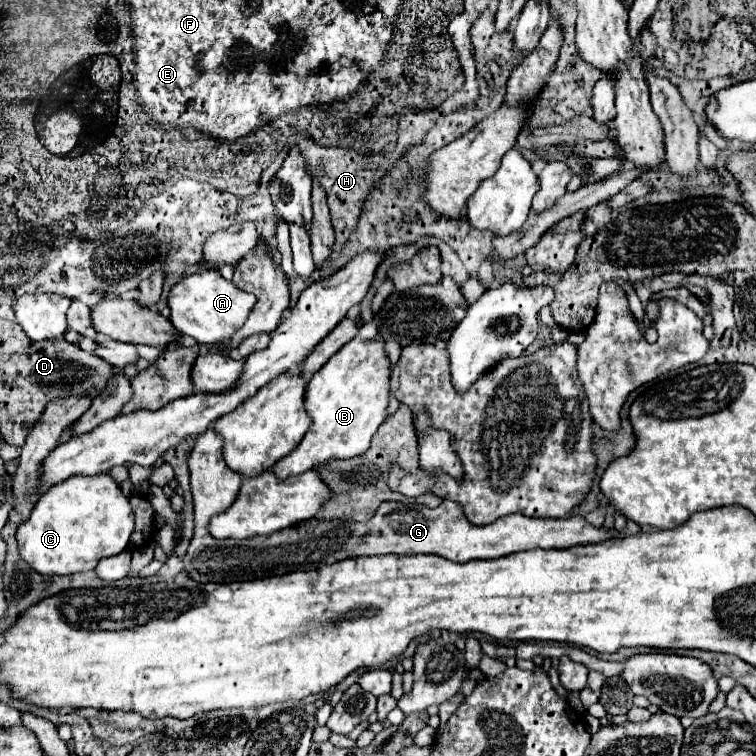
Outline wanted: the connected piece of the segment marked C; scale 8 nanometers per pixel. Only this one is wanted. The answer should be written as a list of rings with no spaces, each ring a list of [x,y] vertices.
[[[108,473],[94,477],[78,475],[42,493],[28,521],[18,527],[18,549],[20,557],[44,575],[86,573],[98,565],[98,577],[104,581],[116,581],[126,577],[130,571],[132,553],[126,547],[132,531],[134,511],[120,489],[120,483]]]

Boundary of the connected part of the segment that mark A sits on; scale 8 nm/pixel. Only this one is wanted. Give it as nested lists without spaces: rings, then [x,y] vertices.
[[[208,269],[204,273],[194,273],[184,277],[178,285],[172,287],[168,305],[172,309],[172,325],[182,333],[194,337],[200,345],[216,345],[228,343],[232,335],[244,325],[248,319],[256,297],[252,293],[240,291],[232,281],[226,281],[216,269]]]

